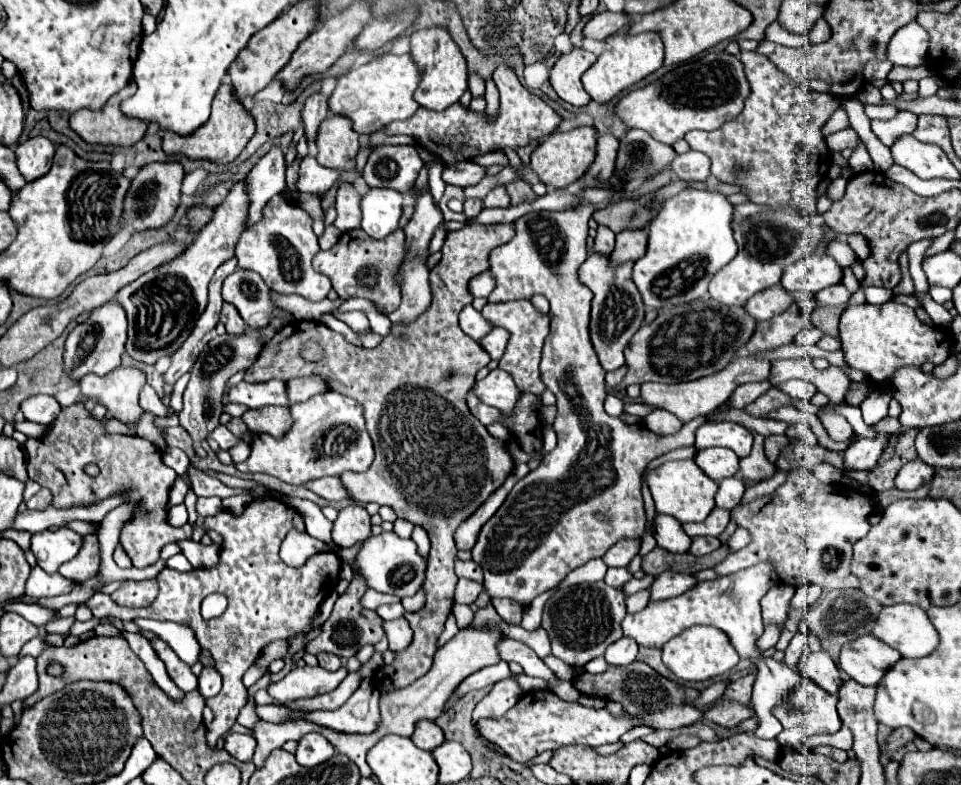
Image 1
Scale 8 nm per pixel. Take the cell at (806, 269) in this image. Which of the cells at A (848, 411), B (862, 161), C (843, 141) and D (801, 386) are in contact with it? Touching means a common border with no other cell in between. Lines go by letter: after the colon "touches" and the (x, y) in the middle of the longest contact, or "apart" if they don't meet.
A: apart
B: apart
C: apart
D: apart

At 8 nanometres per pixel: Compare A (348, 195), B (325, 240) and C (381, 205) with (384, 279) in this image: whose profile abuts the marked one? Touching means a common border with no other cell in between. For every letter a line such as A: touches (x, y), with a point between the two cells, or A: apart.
A: touches (351, 229)
B: touches (333, 246)
C: touches (374, 237)

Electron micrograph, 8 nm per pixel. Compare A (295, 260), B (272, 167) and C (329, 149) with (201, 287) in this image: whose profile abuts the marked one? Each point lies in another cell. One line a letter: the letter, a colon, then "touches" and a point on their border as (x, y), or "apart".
A: touches (237, 242)
B: touches (246, 205)
C: apart

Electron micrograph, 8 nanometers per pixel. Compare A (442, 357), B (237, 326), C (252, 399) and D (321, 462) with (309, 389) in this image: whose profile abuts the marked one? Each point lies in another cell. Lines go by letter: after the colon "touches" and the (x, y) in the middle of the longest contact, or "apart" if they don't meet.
A: touches (313, 374)
B: apart
C: touches (287, 393)
D: touches (311, 397)

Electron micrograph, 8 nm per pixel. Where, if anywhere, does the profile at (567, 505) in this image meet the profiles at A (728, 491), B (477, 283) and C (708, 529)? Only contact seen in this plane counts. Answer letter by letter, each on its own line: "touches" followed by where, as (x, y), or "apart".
A: apart
B: touches (495, 284)
C: apart

